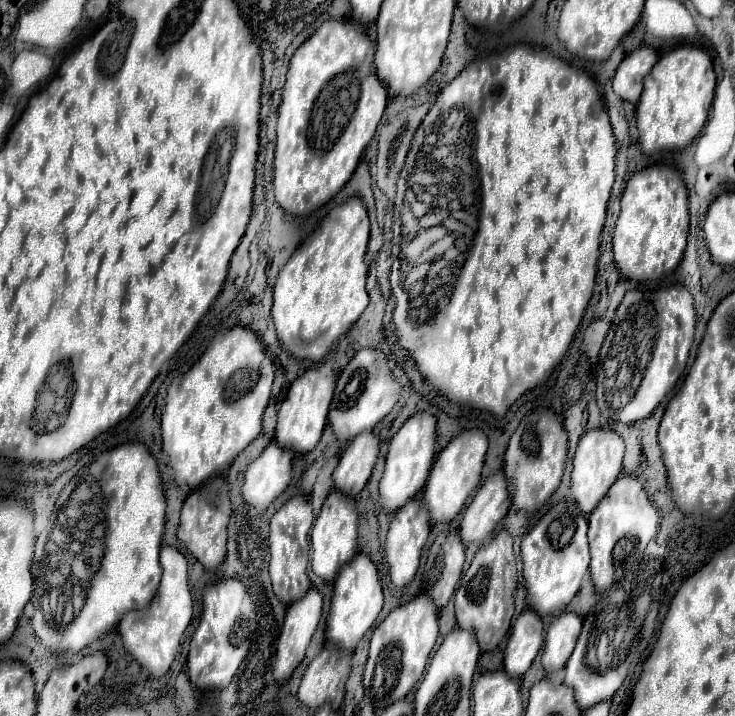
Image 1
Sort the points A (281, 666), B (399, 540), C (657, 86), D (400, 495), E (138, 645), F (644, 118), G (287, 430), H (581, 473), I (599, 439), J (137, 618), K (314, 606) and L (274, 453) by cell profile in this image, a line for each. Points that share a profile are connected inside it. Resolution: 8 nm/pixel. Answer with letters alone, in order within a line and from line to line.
A K
B
C F
D
E J
G
H I
L

